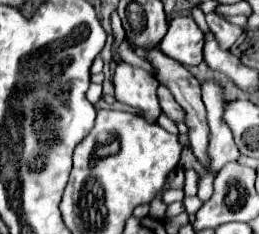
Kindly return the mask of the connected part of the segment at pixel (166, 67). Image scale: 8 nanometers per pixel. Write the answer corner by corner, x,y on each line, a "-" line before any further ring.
158,47
148,49
148,51
146,51
146,59
148,59
150,65
154,67
154,73
156,73
158,81
172,91
172,95
176,97
176,101
178,101
180,107
184,109
184,113
186,113
184,123
186,123
186,127
188,127
190,149
194,151
194,157
196,157
204,167
208,167
208,165
210,165
210,157
208,157
208,123
206,123
206,107
204,107
204,103
202,103
200,81
198,81
182,63
170,59
170,57
164,55

